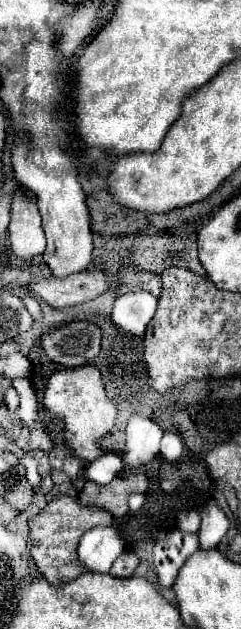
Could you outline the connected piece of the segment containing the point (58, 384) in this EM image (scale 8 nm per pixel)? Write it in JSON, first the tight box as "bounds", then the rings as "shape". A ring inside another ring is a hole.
{"bounds":[42,365,116,461],"shape":[[[94,365],[54,371],[52,377],[48,379],[48,385],[42,397],[42,409],[52,419],[64,421],[66,445],[70,445],[72,453],[84,461],[96,459],[96,439],[108,433],[116,419],[116,407],[112,401],[108,401],[100,371]]]}

